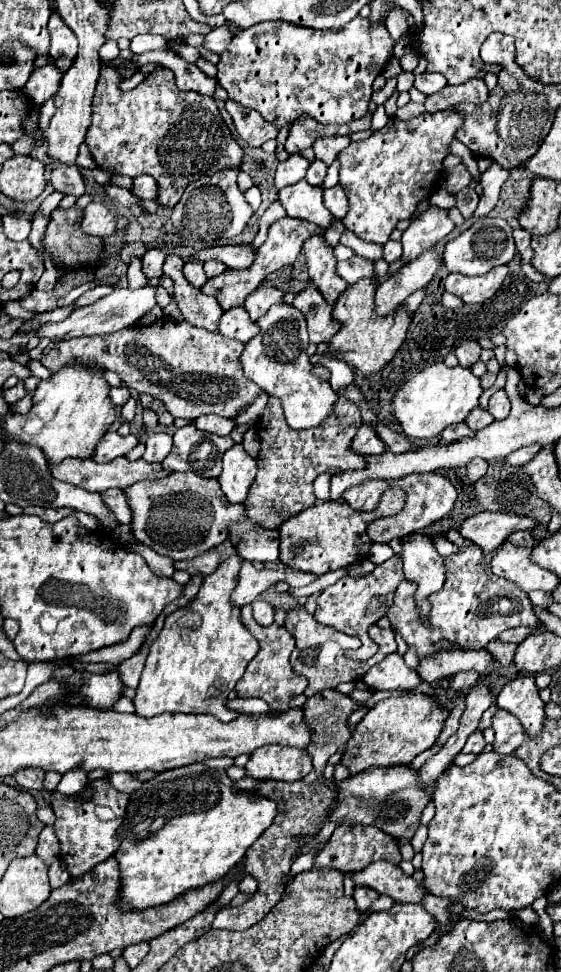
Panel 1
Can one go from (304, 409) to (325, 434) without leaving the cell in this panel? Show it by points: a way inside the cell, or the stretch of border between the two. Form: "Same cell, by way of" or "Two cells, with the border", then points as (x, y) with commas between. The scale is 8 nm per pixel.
Two cells, with the border (270, 396), (277, 397), (281, 401), (288, 425), (292, 429), (297, 430), (306, 430), (323, 425), (334, 412), (339, 396)

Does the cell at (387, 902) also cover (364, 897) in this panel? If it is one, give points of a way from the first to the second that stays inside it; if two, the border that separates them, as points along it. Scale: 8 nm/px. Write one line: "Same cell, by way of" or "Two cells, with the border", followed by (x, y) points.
Two cells, with the border (361, 912), (364, 913), (364, 911), (366, 911), (372, 905), (372, 903), (374, 903), (374, 901), (376, 901), (379, 898), (379, 895)

